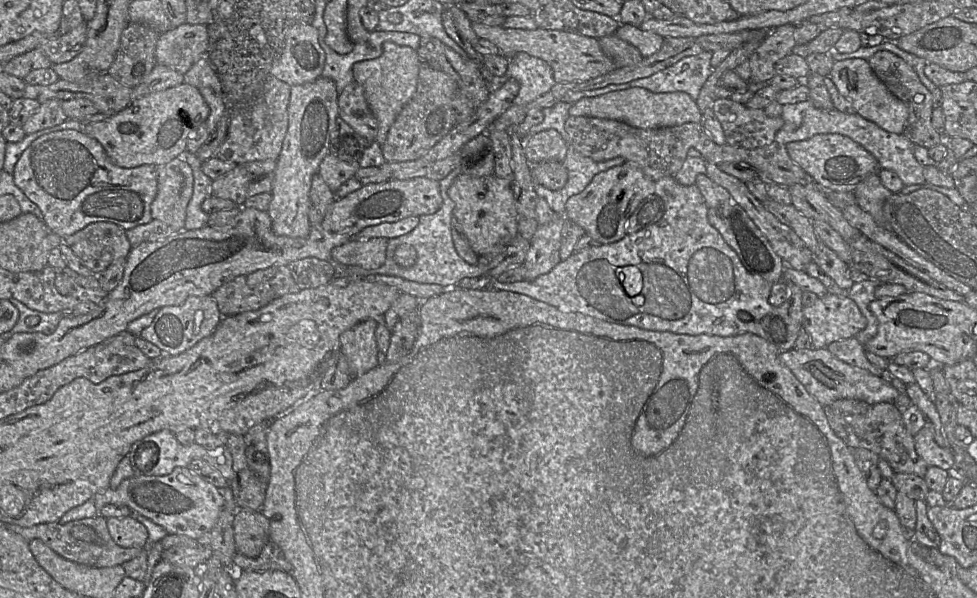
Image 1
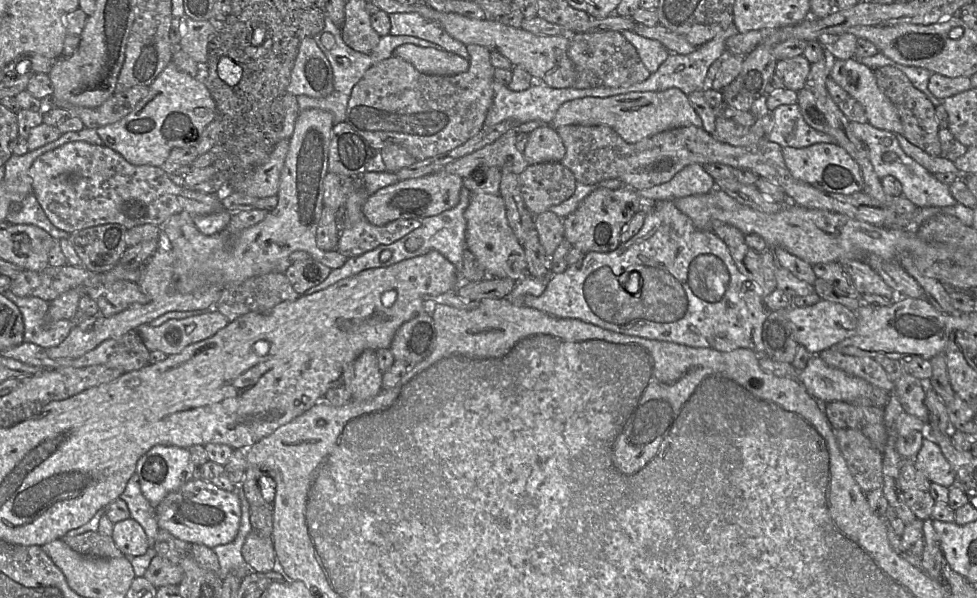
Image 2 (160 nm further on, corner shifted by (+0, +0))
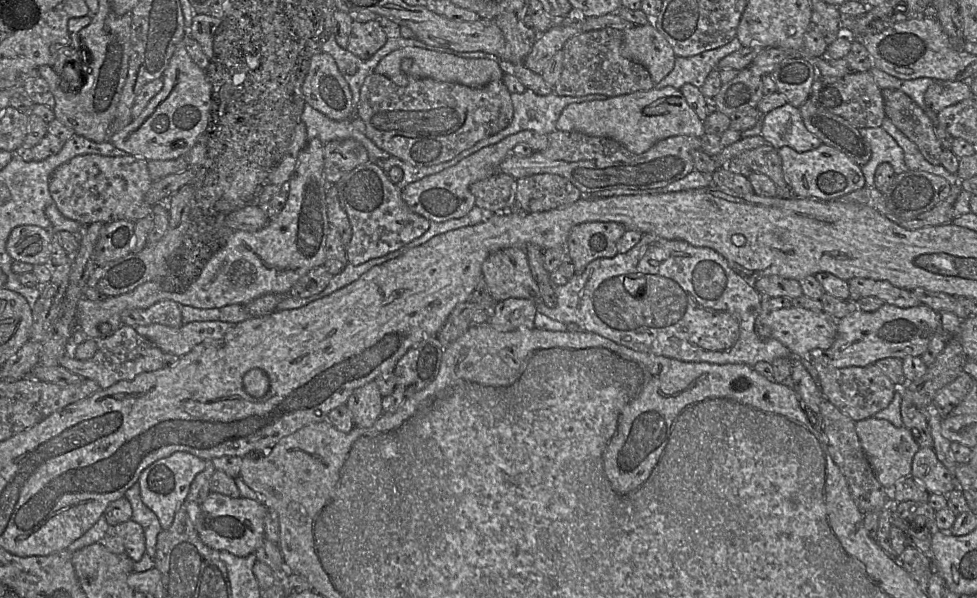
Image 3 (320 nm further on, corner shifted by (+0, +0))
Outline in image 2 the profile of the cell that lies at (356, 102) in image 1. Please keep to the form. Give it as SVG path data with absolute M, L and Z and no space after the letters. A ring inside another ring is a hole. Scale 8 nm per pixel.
M476 44L466 45L466 48L469 54L470 66L466 72L452 76L421 73L416 70L412 64L397 56L391 56L388 59L382 60L374 64L364 73L363 77L353 87L348 100L346 117L344 122L350 124L351 127L355 131L357 131L372 148L381 151L381 149L387 147L388 145L398 144L404 147L409 152L409 154L413 156L417 161L425 160L427 158L446 153L464 144L470 138L477 135L484 126L488 110L493 102L493 82L495 81L495 67L491 64L490 51L486 47Z

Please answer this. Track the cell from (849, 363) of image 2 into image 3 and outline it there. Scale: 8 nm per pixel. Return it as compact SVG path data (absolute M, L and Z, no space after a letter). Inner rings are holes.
M813 359L810 361L818 373L818 385L823 396L855 422L885 409L894 397L895 384L875 364L835 368Z

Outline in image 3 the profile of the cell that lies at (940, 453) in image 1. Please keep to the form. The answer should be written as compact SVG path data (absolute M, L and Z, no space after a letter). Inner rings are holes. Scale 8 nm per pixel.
M920 447L912 461L911 476L929 493L947 495L958 487L953 475L938 459L933 448Z

